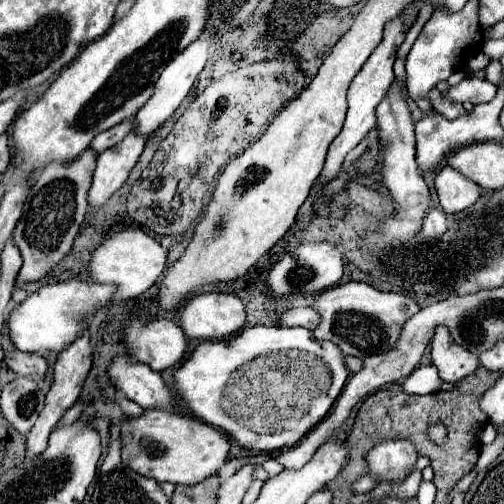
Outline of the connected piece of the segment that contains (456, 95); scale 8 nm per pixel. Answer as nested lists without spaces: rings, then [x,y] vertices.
[[[464,78],[458,86],[450,86],[442,98],[450,100],[450,102],[472,102],[472,104],[482,104],[482,102],[490,102],[496,96],[498,86],[494,86],[488,80],[482,78]]]

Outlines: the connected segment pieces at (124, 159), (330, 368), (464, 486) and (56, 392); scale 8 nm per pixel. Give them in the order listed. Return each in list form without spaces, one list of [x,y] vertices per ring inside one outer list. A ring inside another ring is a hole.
[[[130,132],[120,144],[102,152],[98,156],[98,166],[94,172],[94,182],[88,192],[88,204],[92,208],[102,208],[114,192],[118,192],[128,180],[130,170],[136,166],[142,150],[144,138]]]
[[[254,326],[240,330],[238,336],[228,340],[212,340],[200,344],[174,372],[176,394],[200,420],[220,428],[232,436],[242,448],[254,452],[272,452],[290,448],[304,438],[330,410],[338,398],[348,368],[344,354],[334,342],[316,340],[308,328],[286,326]]]
[[[474,468],[468,475],[465,475],[460,481],[457,482],[456,486],[454,486],[451,490],[448,500],[451,501],[454,495],[458,492],[466,493],[476,476],[477,473]]]
[[[84,332],[82,338],[74,340],[64,352],[58,354],[58,360],[56,360],[56,366],[54,366],[54,380],[52,380],[52,386],[50,386],[50,392],[46,394],[46,406],[44,410],[40,412],[28,440],[26,440],[26,450],[32,452],[34,456],[42,454],[48,446],[48,436],[52,434],[52,430],[56,428],[56,424],[60,422],[60,418],[64,416],[64,412],[80,398],[80,392],[82,392],[82,386],[84,386],[84,380],[88,376],[92,368],[92,346],[90,346],[90,340],[88,340],[88,334]]]

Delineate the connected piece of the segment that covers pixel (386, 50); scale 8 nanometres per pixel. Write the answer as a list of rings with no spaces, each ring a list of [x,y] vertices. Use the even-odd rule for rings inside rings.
[[[412,4],[400,18],[396,18],[396,22],[392,20],[388,24],[388,28],[384,30],[384,40],[382,44],[372,52],[372,56],[366,60],[366,66],[358,72],[358,76],[352,80],[350,84],[350,90],[348,90],[348,116],[346,116],[346,122],[344,122],[344,128],[342,132],[336,136],[336,140],[330,144],[330,150],[328,150],[328,156],[326,156],[326,164],[324,164],[324,170],[322,174],[318,176],[318,184],[326,184],[330,180],[336,178],[336,174],[340,172],[342,168],[342,162],[344,162],[344,156],[376,126],[376,106],[382,102],[382,98],[388,94],[388,88],[392,86],[394,82],[394,72],[392,72],[392,64],[396,60],[396,50],[398,46],[404,42],[404,24],[406,20],[416,14],[416,4]]]

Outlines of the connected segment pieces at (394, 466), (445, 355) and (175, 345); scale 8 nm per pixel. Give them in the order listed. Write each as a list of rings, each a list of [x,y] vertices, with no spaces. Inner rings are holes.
[[[384,440],[376,444],[370,454],[366,454],[368,476],[376,478],[376,484],[382,482],[402,482],[418,460],[418,452],[410,440]]]
[[[438,326],[432,340],[432,362],[438,368],[438,374],[446,382],[460,382],[462,378],[474,374],[480,366],[478,356],[460,348],[446,326]]]
[[[132,318],[126,322],[126,344],[138,362],[162,372],[182,362],[188,338],[180,324],[168,318]]]

